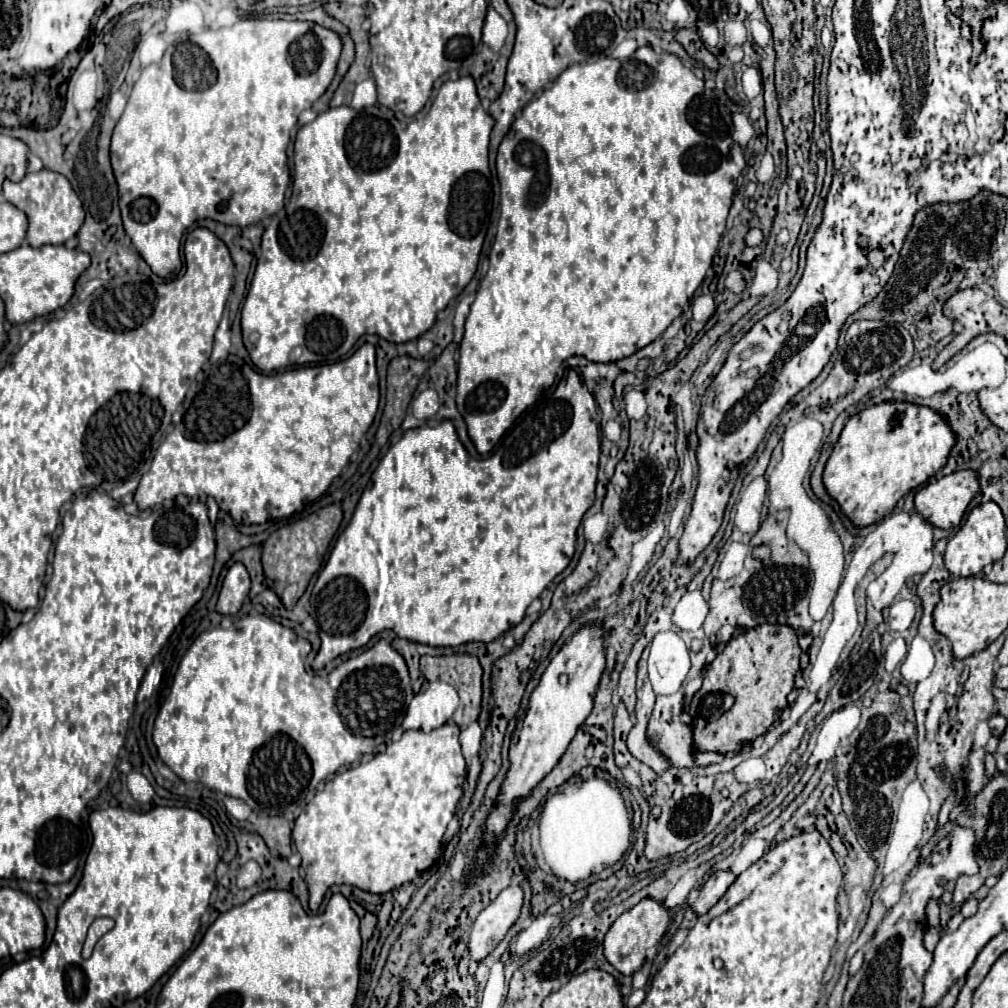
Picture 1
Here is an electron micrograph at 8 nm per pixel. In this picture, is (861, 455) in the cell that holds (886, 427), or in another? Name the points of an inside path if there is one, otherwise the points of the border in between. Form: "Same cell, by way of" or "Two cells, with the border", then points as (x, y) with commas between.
Same cell, by way of (867, 435)

